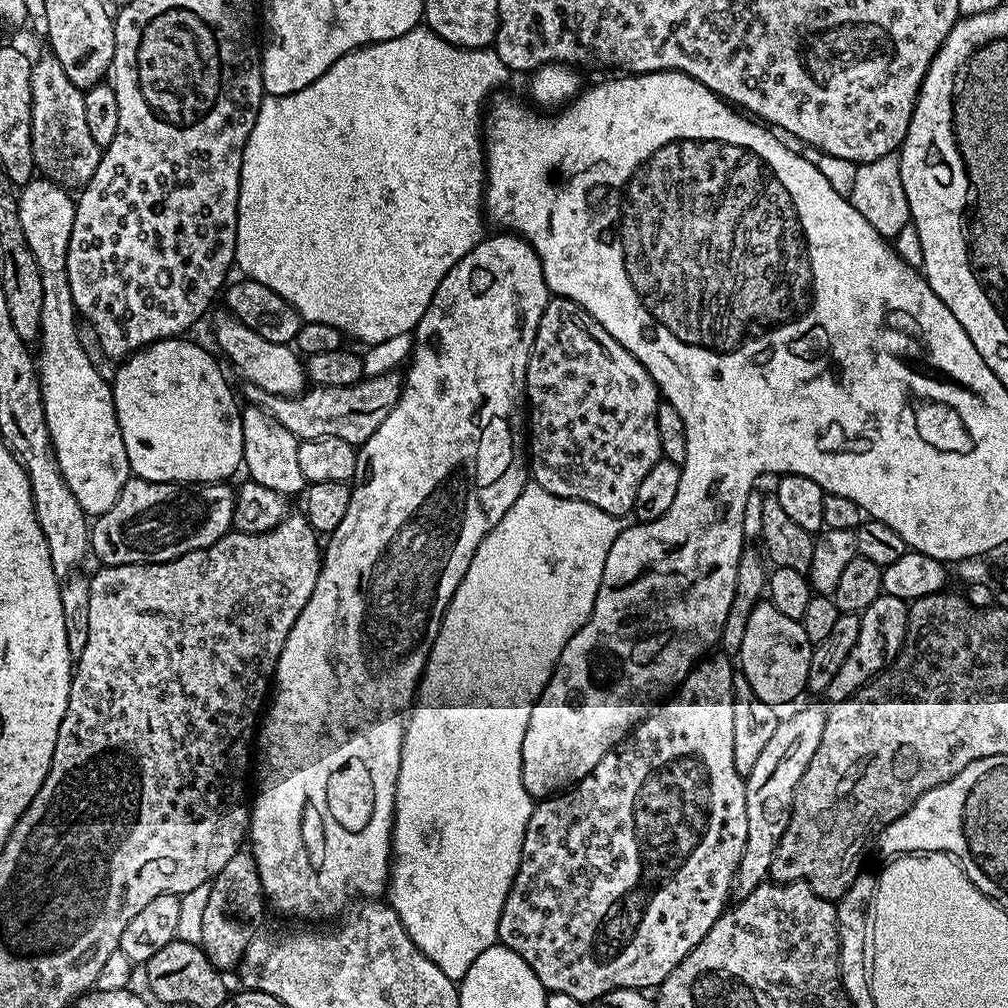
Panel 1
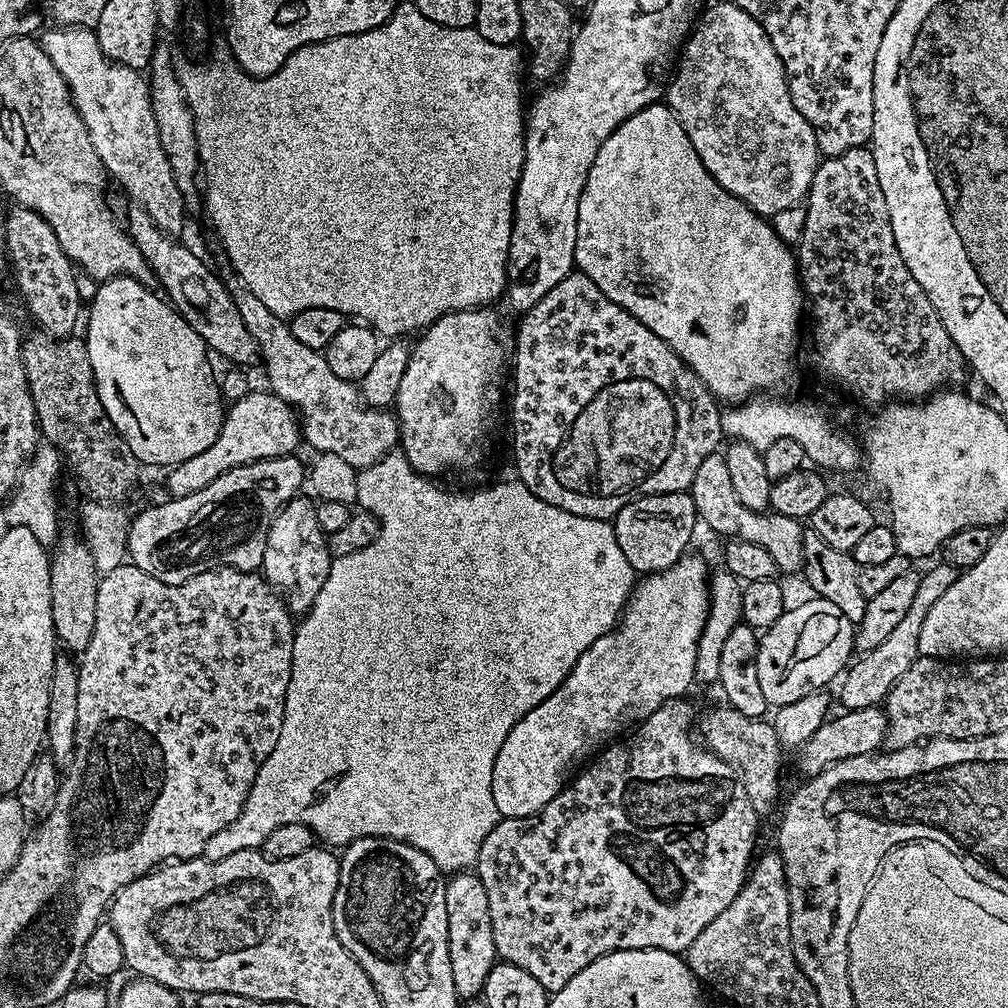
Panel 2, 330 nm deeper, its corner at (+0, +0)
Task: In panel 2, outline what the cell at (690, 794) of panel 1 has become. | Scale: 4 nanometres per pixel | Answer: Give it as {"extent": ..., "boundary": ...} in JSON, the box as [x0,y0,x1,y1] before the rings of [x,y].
{"extent":[474,698,758,994],"boundary":[[[688,698],[671,700],[658,706],[658,710],[650,714],[650,718],[641,720],[623,738],[609,743],[575,779],[564,785],[564,789],[551,802],[542,806],[542,810],[526,818],[501,818],[494,830],[486,834],[486,842],[482,842],[482,850],[478,850],[474,871],[482,886],[486,886],[486,899],[490,901],[490,926],[494,926],[497,957],[503,963],[518,966],[526,970],[526,974],[538,978],[538,982],[542,982],[542,986],[550,994],[562,990],[562,986],[566,986],[566,982],[570,982],[574,974],[582,974],[582,970],[586,970],[590,962],[611,952],[657,948],[677,954],[687,953],[694,938],[698,938],[698,934],[702,934],[702,930],[706,930],[706,926],[710,926],[710,922],[714,922],[714,918],[718,918],[718,914],[722,914],[722,910],[726,910],[726,906],[734,902],[738,890],[747,880],[754,853],[757,851],[758,813],[740,784],[740,777],[731,766],[709,752],[694,736],[692,741],[688,731],[691,728],[693,731],[697,716],[698,712],[692,709]]]}

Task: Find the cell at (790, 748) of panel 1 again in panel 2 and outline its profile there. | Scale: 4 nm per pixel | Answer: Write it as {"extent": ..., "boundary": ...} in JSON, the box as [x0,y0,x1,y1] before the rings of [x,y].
{"extent":[840,562,957,709],"boundary":[[[937,562],[928,573],[925,571],[921,575],[918,591],[914,594],[914,602],[910,602],[910,610],[906,610],[906,618],[902,618],[902,622],[894,626],[894,630],[880,645],[874,646],[874,650],[863,653],[859,657],[860,661],[857,659],[843,673],[844,685],[840,688],[840,700],[844,703],[845,709],[883,705],[888,698],[888,691],[895,686],[898,678],[902,678],[902,674],[906,674],[906,670],[910,670],[910,666],[920,655],[918,634],[922,634],[922,622],[926,622],[930,606],[934,606],[934,602],[938,602],[938,598],[942,598],[942,594],[946,594],[950,586],[954,586],[957,575],[957,569],[943,562]]]}

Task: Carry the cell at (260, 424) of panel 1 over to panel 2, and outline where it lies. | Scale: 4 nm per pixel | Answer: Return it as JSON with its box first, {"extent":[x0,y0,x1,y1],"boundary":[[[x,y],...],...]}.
{"extent":[262,494,334,614],"boundary":[[[297,494],[272,519],[262,569],[264,579],[284,597],[288,611],[293,614],[307,614],[312,609],[314,598],[318,598],[334,559],[328,549],[328,536],[322,526],[318,526],[316,504],[305,496]]]}

